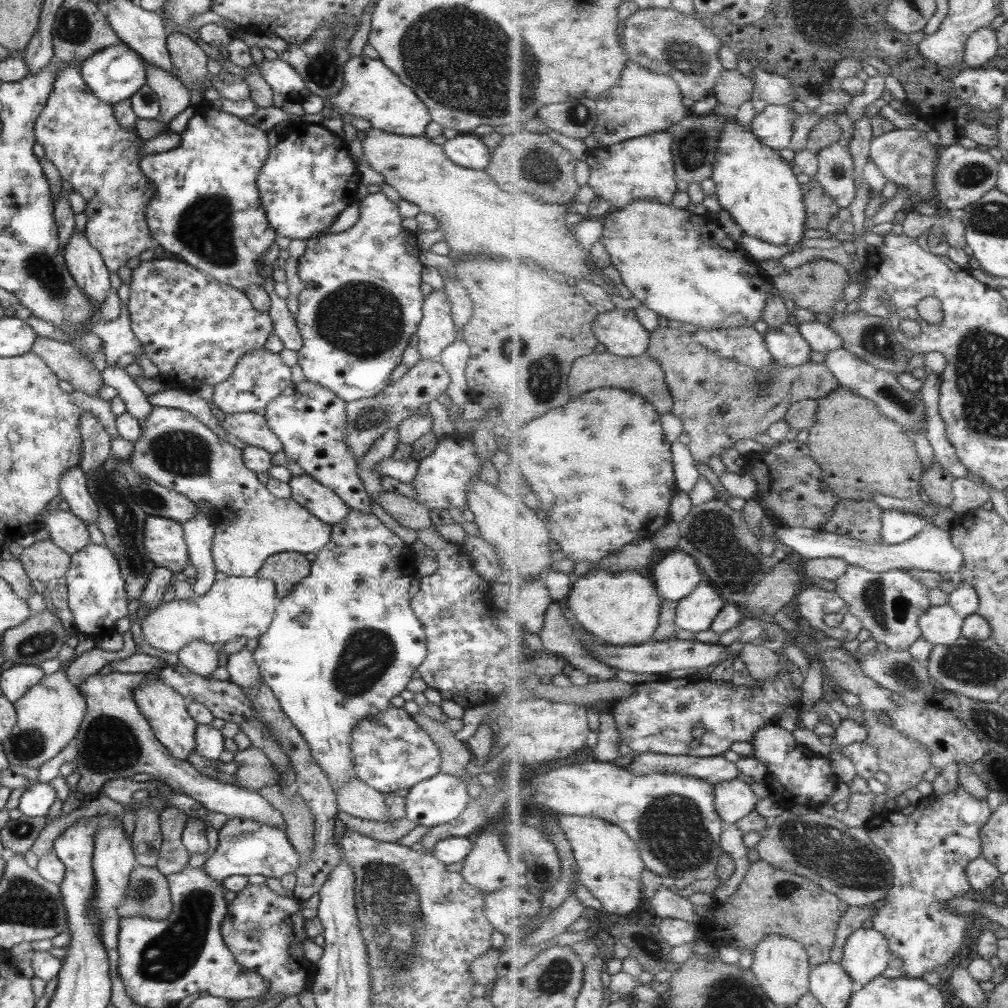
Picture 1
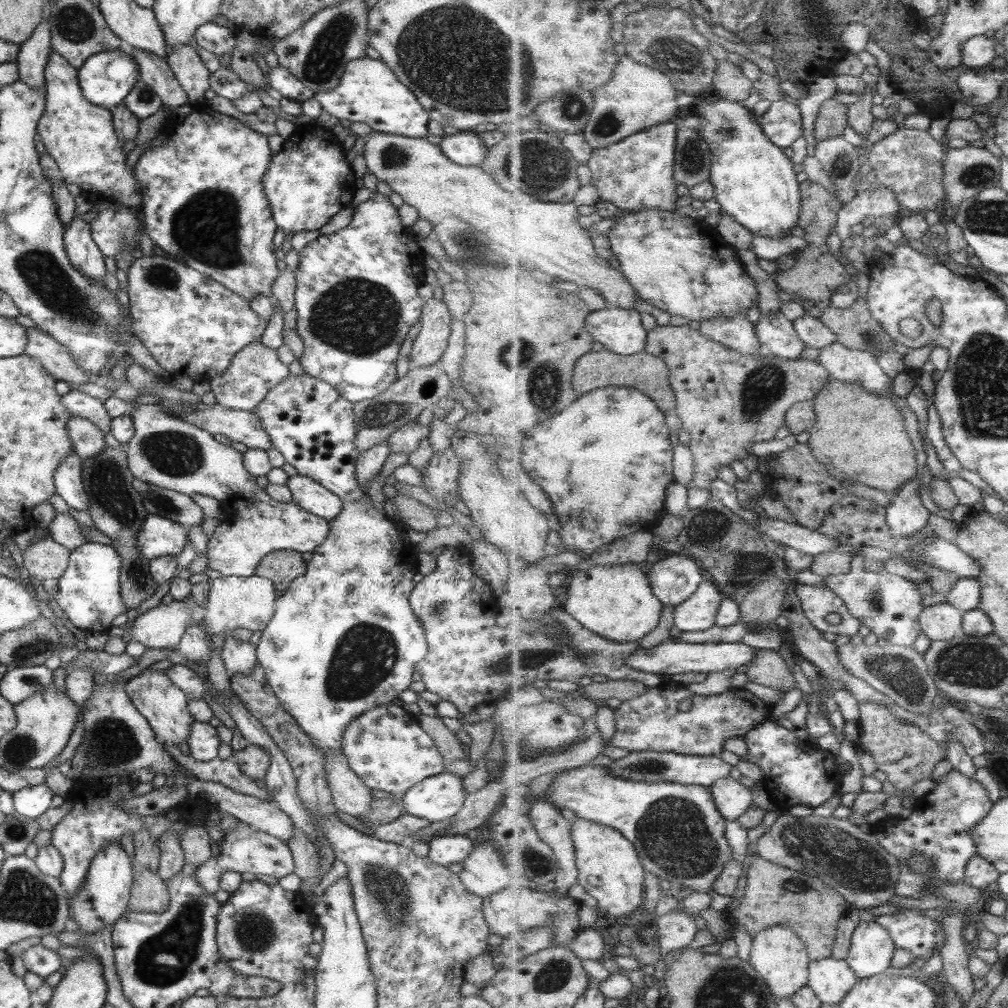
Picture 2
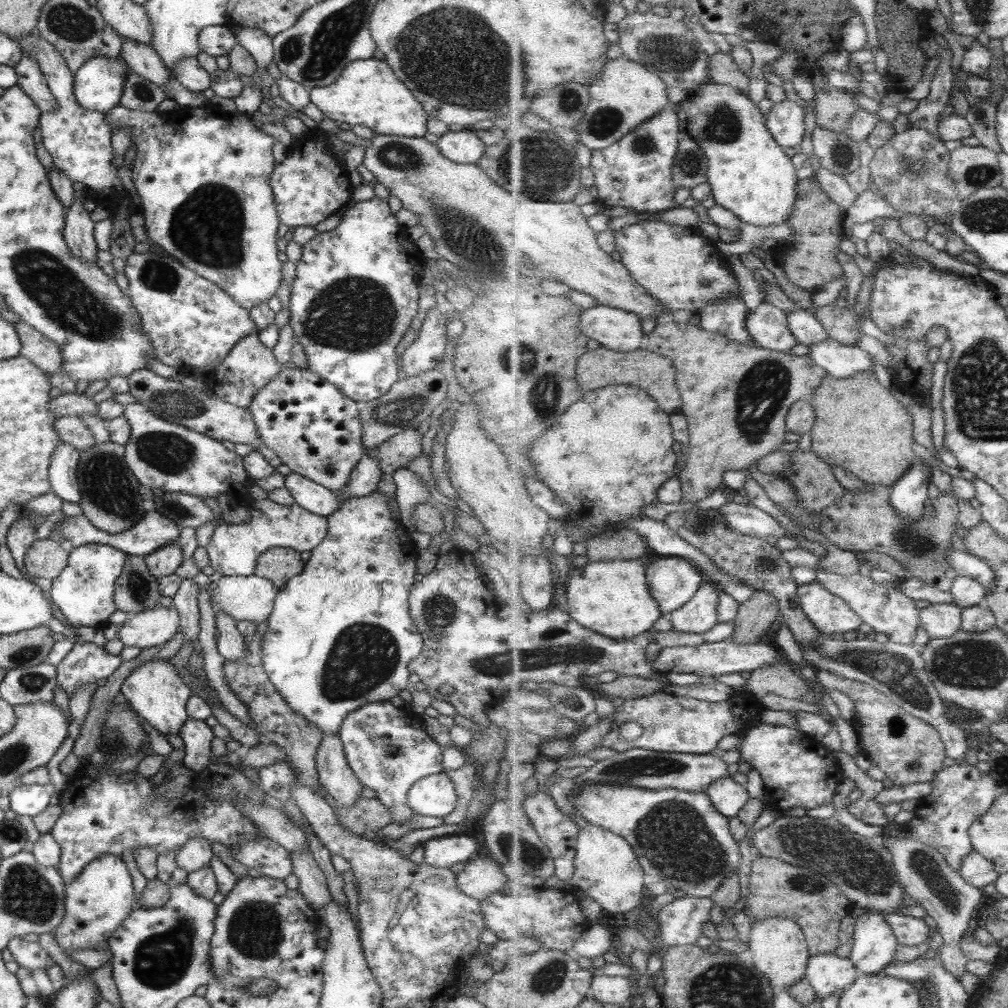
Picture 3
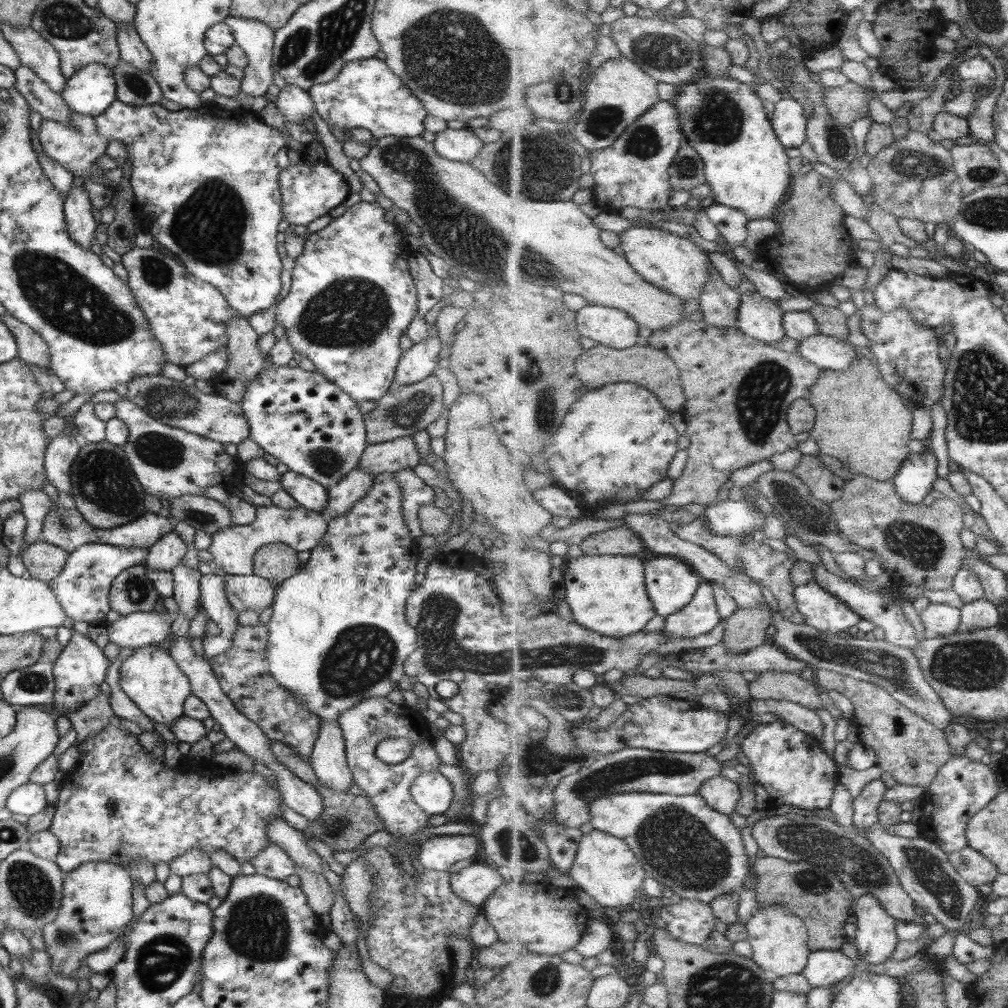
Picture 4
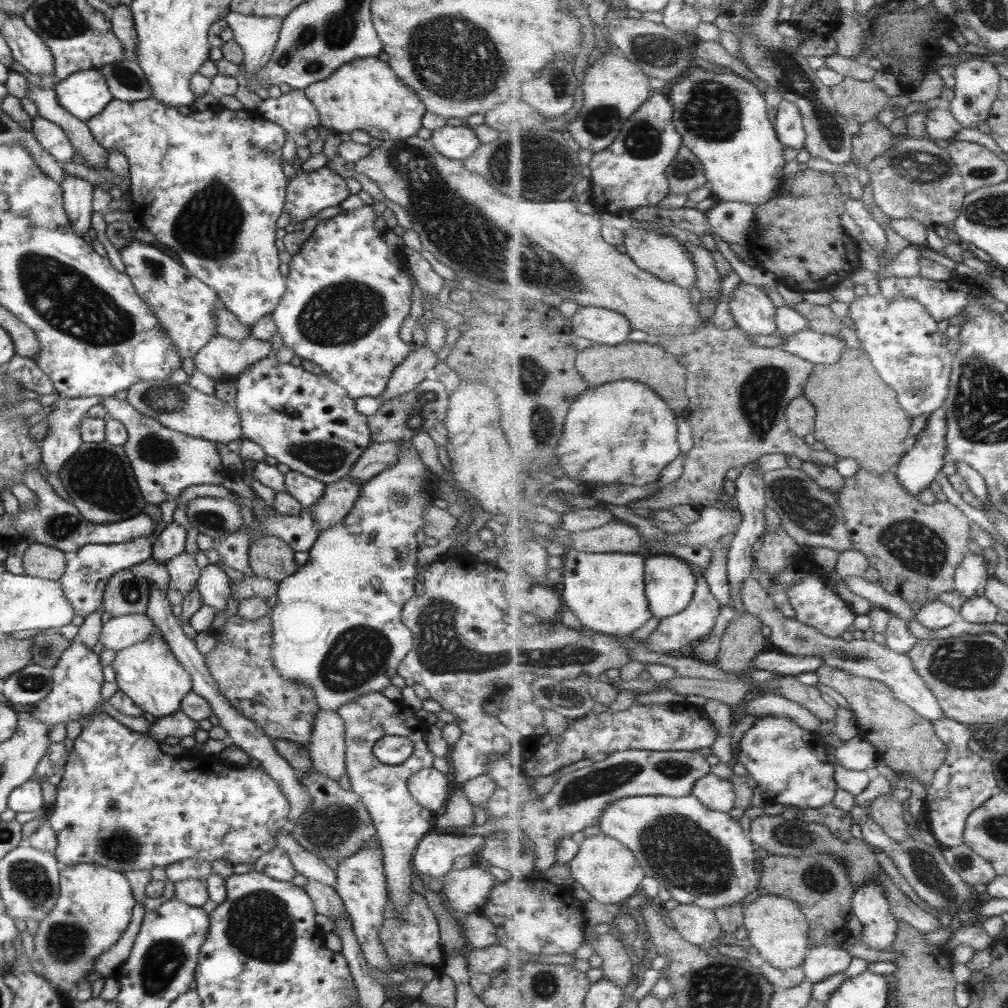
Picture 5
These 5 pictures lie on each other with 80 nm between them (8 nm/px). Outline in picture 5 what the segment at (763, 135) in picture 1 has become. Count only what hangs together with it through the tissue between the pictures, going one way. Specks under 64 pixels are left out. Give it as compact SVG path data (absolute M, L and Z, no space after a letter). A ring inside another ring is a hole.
M783 99L777 107L775 125L778 136L786 147L804 149L808 134L804 127L804 116L797 104Z

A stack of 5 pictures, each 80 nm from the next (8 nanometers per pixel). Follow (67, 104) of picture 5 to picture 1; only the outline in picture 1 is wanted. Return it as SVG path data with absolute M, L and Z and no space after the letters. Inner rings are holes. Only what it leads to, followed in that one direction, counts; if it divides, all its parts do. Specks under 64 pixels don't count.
M125 43L102 48L86 58L79 66L80 75L93 96L105 104L127 100L145 82L145 62Z

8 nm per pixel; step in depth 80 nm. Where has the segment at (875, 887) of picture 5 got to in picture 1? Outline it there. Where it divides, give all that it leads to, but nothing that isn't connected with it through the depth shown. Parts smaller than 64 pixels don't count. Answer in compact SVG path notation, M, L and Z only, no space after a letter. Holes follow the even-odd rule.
M859 927L846 940L840 963L860 987L881 976L892 958L890 942L882 932Z

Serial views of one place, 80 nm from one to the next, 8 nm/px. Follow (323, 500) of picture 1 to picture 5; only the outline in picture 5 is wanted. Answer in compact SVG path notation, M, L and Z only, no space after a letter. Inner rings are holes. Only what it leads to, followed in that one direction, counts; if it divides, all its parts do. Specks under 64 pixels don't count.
M288 471L284 474L284 485L285 493L292 496L306 509L319 500L324 491L324 484L321 481L295 471Z

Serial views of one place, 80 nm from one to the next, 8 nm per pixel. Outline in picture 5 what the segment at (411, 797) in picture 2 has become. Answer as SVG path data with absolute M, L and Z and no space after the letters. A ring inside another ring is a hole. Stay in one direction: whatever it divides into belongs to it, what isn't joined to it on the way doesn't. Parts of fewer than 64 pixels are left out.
M433 767L421 768L407 780L407 791L415 802L432 813L441 810L451 787L449 777Z

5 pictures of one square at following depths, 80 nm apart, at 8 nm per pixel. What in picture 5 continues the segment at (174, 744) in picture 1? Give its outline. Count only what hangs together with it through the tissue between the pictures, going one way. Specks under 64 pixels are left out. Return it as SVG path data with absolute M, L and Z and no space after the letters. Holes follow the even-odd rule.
M153 633L153 636L147 636L145 640L129 648L116 651L110 666L115 671L118 690L130 698L141 711L155 719L179 711L183 696L191 691L189 674L175 660L159 633Z

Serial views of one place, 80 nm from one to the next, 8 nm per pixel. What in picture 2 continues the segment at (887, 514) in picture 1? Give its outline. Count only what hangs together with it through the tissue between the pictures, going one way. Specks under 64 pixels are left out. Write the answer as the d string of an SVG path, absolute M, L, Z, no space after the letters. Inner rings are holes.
M913 479L891 497L892 501L886 508L894 537L908 537L928 526L929 510L923 506L919 482Z

